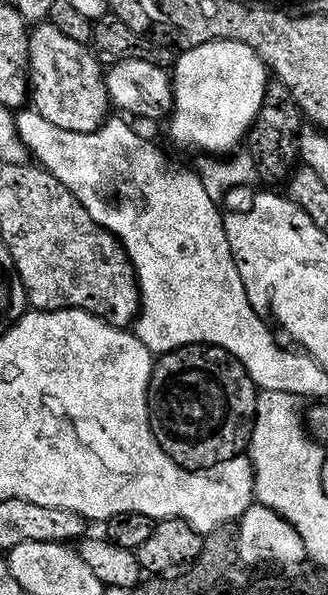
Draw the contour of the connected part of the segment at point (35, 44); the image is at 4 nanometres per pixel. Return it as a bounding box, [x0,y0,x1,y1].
[28,23,110,132]

